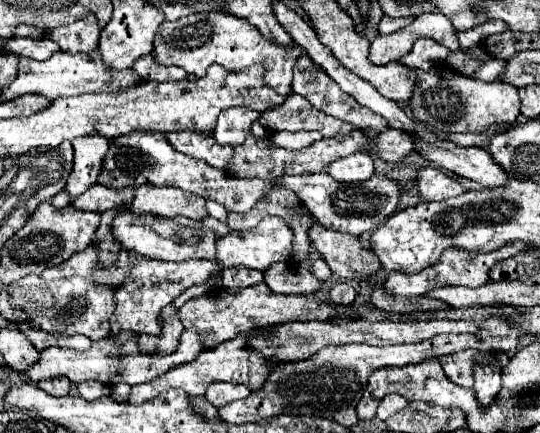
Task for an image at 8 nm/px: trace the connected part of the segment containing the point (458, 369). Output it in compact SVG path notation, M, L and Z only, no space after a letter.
M464 349L458 353L450 353L450 355L442 355L442 359L438 359L446 377L460 385L460 387L472 387L474 383L474 363L494 363L498 361L500 367L506 367L510 357L502 351L484 351L478 353L476 349Z

